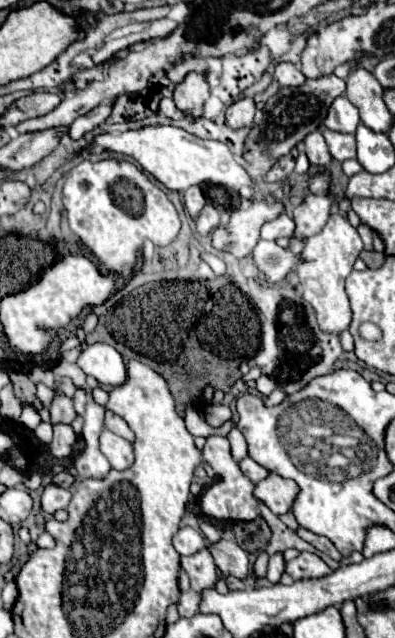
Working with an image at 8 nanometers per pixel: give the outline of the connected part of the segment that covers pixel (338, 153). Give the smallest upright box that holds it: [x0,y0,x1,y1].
[321,126,355,162]

